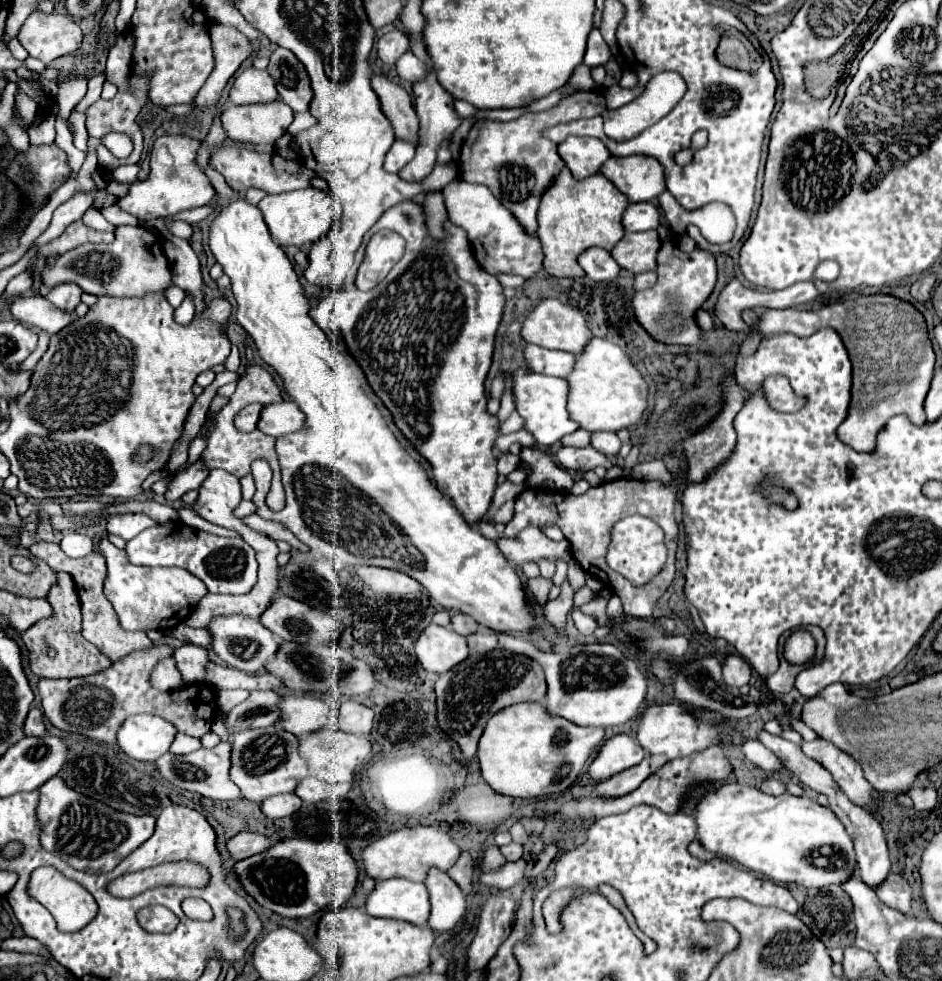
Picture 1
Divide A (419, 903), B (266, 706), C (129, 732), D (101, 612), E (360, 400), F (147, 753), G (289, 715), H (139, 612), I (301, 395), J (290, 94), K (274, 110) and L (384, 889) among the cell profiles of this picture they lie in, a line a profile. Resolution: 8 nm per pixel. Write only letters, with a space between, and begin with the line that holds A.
A L
B
C F
D
E I
G
H
J
K

